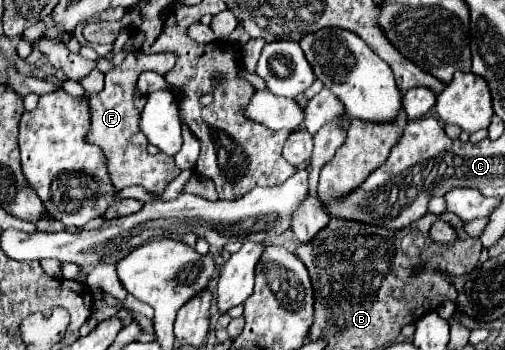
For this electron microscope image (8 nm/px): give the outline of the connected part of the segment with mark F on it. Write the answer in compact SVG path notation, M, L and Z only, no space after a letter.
M130 52L124 62L106 74L106 86L102 92L90 96L90 132L86 134L86 142L98 146L108 162L108 174L116 190L126 186L142 186L148 194L162 198L164 188L180 174L180 168L174 164L174 158L166 158L160 152L150 156L146 152L148 140L140 130L140 112L132 104L132 94L136 90L136 80L142 71L154 71L165 75L174 68L176 58L170 52L158 54L142 54Z

